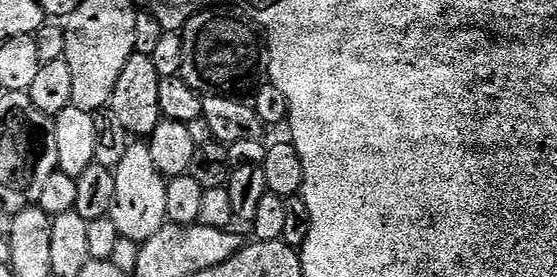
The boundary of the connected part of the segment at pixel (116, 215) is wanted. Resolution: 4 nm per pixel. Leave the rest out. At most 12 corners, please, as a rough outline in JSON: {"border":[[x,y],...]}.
{"border":[[131,141],[113,167],[109,217],[147,242],[168,222],[167,179],[149,145]]}

